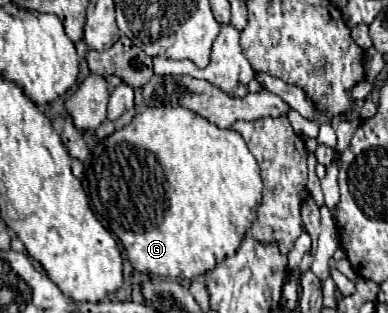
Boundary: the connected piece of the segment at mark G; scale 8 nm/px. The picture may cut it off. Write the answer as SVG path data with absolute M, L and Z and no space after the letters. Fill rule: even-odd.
M182 106L146 108L136 114L128 126L116 130L94 148L92 166L98 178L104 220L120 238L130 264L138 272L166 278L202 276L218 260L234 254L254 222L262 192L260 168L244 138L236 130L218 128Z

